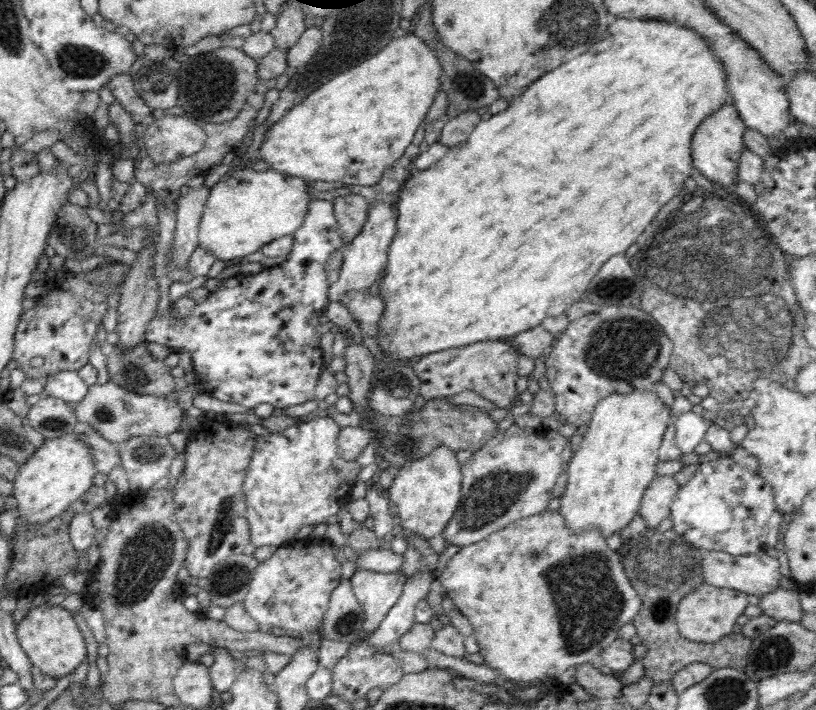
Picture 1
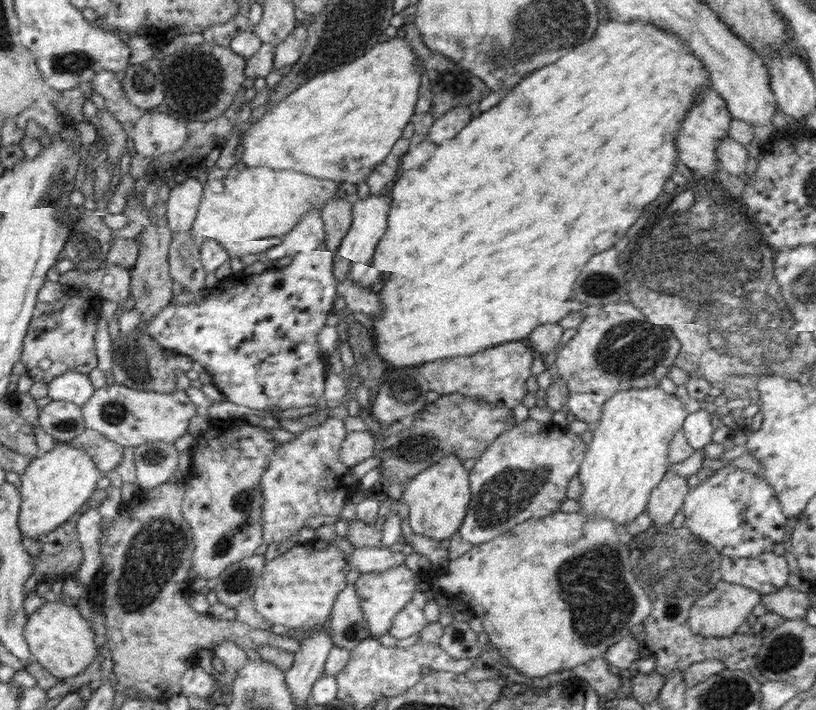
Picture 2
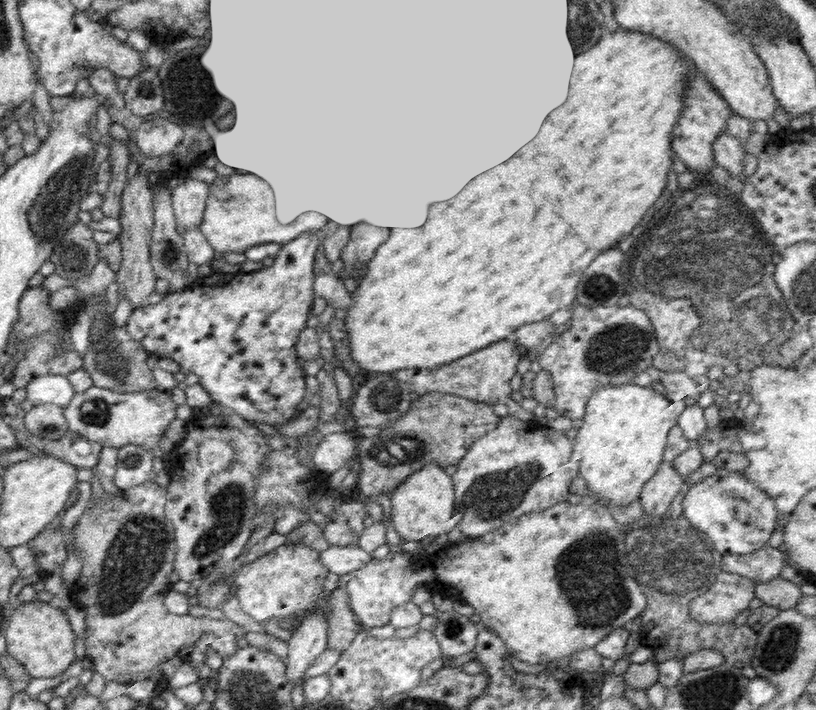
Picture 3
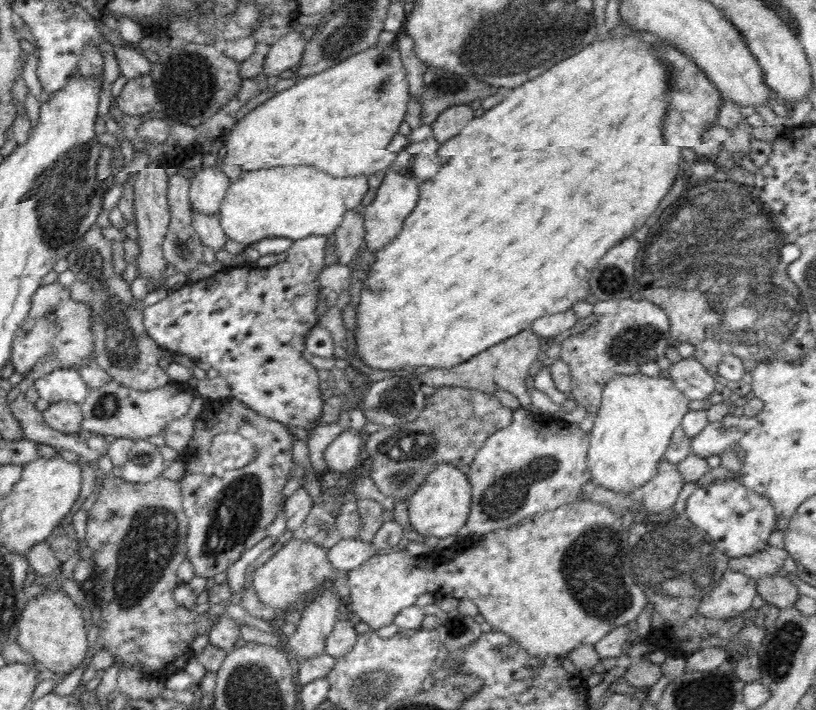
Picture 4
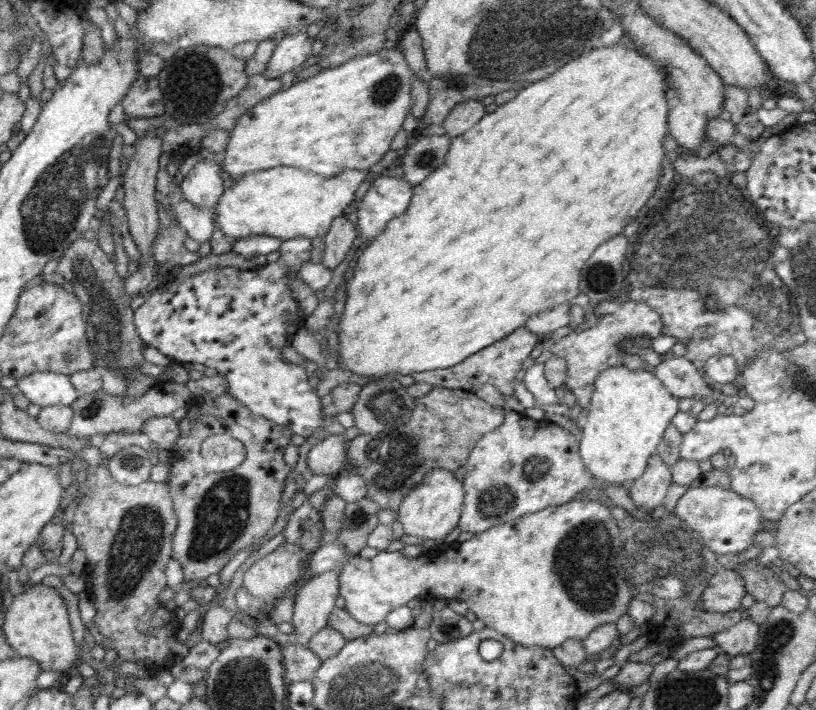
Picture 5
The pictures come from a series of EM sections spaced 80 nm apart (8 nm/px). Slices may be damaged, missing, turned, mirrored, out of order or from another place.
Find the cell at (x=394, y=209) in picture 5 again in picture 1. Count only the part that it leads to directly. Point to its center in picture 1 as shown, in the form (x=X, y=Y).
(x=363, y=260)

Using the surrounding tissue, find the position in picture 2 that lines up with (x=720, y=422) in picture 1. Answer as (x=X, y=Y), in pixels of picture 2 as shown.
(x=730, y=423)

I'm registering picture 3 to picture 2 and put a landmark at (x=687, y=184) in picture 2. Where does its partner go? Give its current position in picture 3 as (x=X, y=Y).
(x=691, y=189)

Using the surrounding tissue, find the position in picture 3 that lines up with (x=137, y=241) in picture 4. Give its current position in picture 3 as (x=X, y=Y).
(x=122, y=246)

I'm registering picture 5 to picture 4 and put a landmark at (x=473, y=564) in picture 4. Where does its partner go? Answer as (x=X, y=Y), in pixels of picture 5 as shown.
(x=464, y=565)

